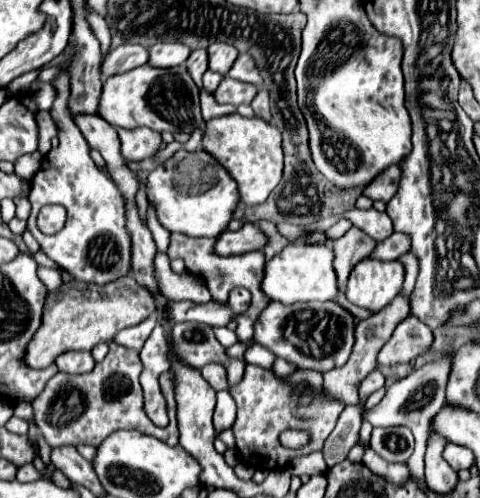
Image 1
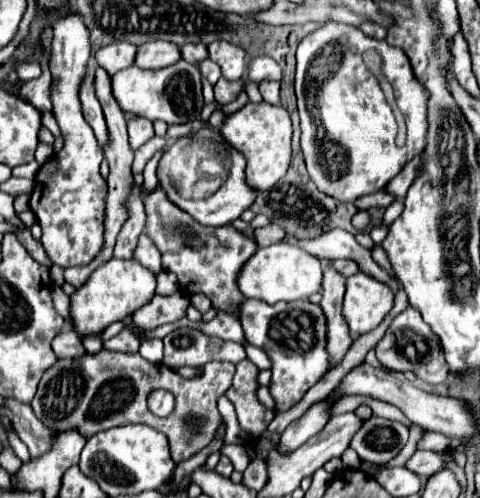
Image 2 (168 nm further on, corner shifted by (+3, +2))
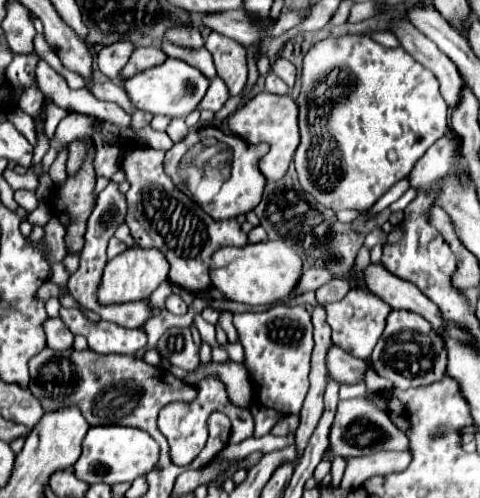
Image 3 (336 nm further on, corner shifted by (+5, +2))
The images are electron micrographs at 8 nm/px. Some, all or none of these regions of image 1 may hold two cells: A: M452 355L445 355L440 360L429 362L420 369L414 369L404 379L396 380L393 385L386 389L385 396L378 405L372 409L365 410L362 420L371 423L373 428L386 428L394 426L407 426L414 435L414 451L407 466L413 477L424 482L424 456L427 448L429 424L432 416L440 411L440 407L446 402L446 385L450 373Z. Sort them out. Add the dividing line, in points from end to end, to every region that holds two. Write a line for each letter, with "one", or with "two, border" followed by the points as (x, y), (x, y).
A: one

